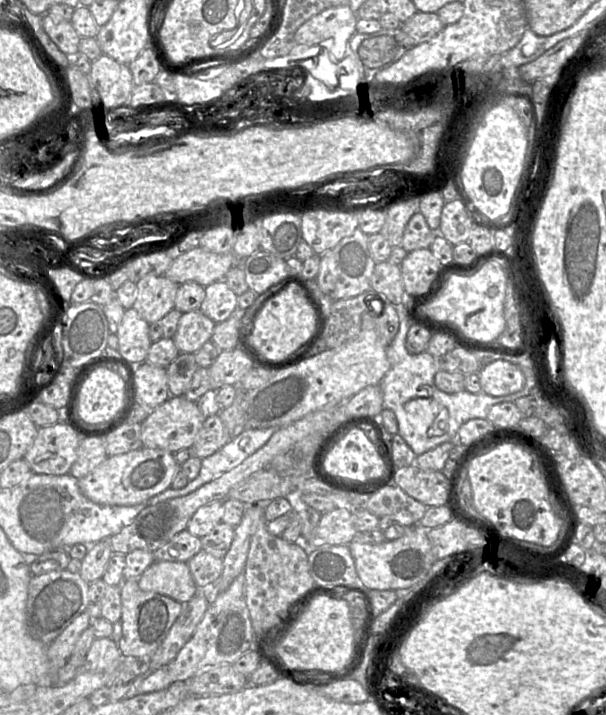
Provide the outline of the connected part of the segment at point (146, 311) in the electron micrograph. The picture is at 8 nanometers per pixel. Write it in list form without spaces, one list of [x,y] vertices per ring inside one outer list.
[[[146,275],[137,283],[133,308],[149,324],[159,322],[175,308],[179,284],[164,275]]]

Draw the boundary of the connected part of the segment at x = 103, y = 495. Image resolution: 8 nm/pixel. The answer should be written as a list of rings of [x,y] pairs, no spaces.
[[[141,447],[108,456],[91,473],[78,480],[81,493],[100,505],[133,506],[147,502],[171,487],[180,469],[174,453],[159,448]]]

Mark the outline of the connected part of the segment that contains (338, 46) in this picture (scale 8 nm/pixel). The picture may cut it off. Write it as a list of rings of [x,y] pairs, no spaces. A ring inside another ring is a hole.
[[[327,6],[297,29],[295,46],[317,45],[333,38],[331,61],[337,63],[347,55],[347,43],[356,33],[357,20],[357,13],[354,13],[349,6]]]

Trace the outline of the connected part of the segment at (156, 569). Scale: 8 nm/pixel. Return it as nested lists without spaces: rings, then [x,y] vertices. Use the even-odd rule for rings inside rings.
[[[154,561],[137,582],[143,591],[164,595],[182,604],[199,592],[187,562]]]

